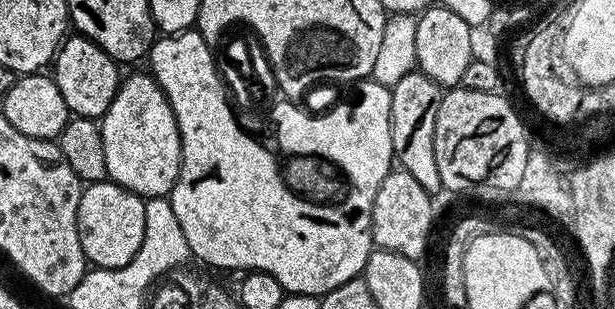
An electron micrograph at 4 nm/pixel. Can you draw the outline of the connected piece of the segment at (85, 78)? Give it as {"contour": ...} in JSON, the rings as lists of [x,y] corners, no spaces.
{"contour":[[[80,34],[70,35],[62,43],[51,64],[51,75],[57,81],[59,94],[63,94],[63,102],[67,102],[70,113],[95,121],[100,121],[101,117],[107,114],[115,98],[123,79],[123,72],[120,70],[122,71],[118,61],[110,58],[95,41]]]}

